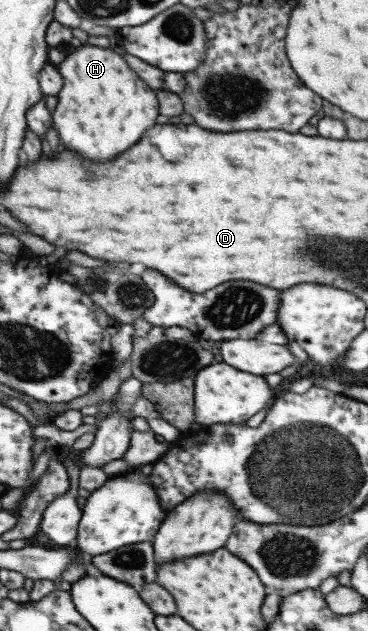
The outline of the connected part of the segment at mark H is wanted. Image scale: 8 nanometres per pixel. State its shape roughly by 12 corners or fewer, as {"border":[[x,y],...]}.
{"border":[[82,45],[56,68],[64,148],[104,162],[158,114],[112,49]]}

